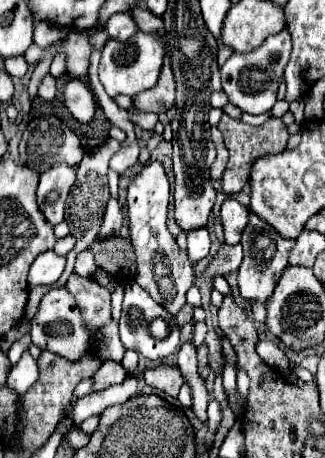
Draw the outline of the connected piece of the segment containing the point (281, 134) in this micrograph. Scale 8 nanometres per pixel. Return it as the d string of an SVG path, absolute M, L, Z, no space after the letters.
M222 114L220 122L218 122L218 130L222 132L224 144L226 144L228 152L230 152L230 162L228 162L228 168L226 168L226 172L222 176L222 190L228 196L232 196L232 194L236 194L236 192L240 192L244 188L244 184L250 178L250 172L252 172L252 166L254 166L256 160L264 158L264 154L284 152L286 150L286 142L288 142L288 132L282 126L280 118L272 118L264 126L254 128L250 124L244 124L240 120L232 120L230 116Z

